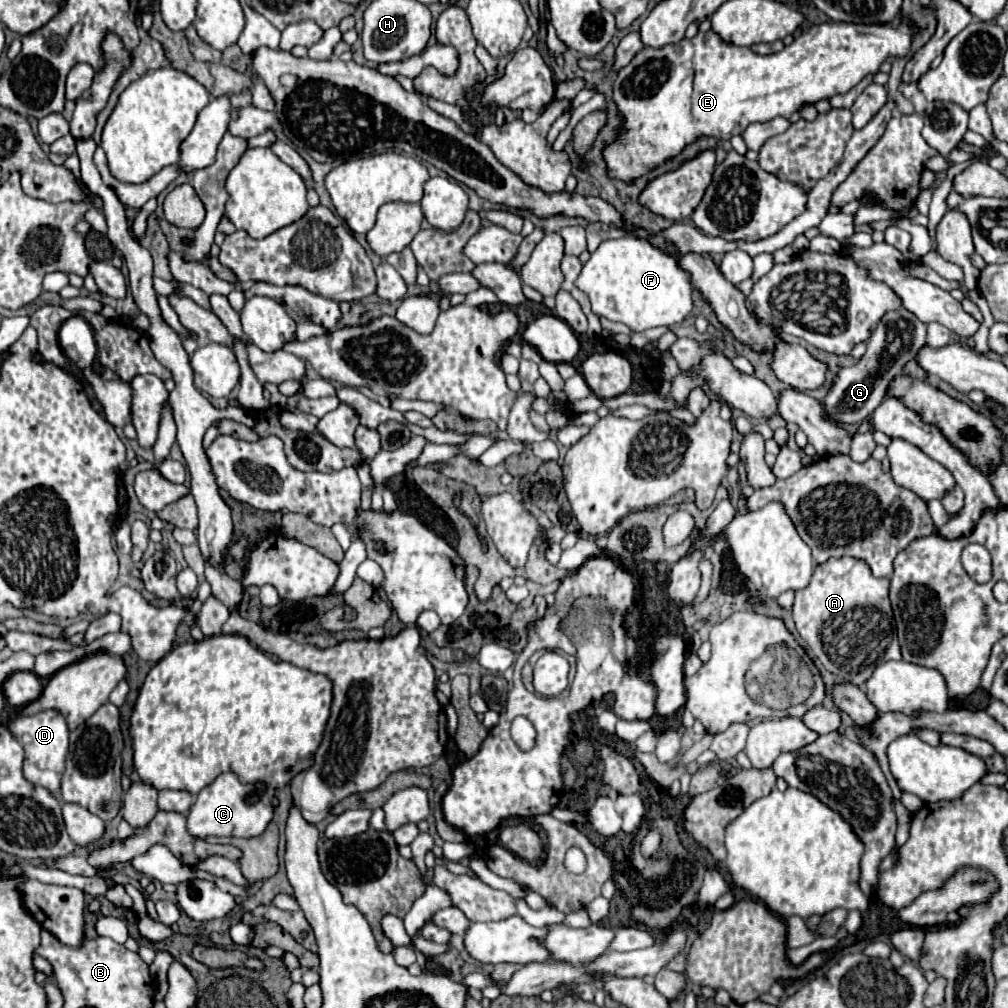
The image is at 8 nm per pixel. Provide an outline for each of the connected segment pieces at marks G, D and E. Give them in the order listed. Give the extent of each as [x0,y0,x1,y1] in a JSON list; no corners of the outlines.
[[824,307,926,425],[10,709,70,795],[604,17,920,181]]

